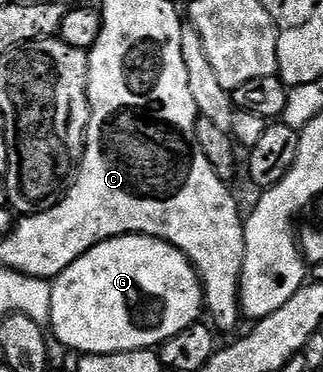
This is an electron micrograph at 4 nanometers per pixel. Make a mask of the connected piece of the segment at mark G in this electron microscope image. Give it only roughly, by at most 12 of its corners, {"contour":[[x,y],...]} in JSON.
{"contour":[[88,249],[53,280],[52,335],[79,356],[157,349],[203,314],[183,251]]}

